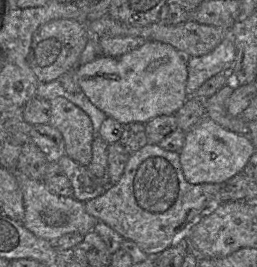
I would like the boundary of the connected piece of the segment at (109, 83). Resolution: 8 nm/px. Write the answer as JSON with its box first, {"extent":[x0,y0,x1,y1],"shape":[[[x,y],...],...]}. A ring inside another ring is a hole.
{"extent":[75,40,188,125],"shape":[[[146,40],[139,48],[119,57],[101,56],[75,69],[81,91],[107,117],[122,125],[146,124],[161,115],[174,115],[186,102],[188,95],[187,58],[173,46]]]}

